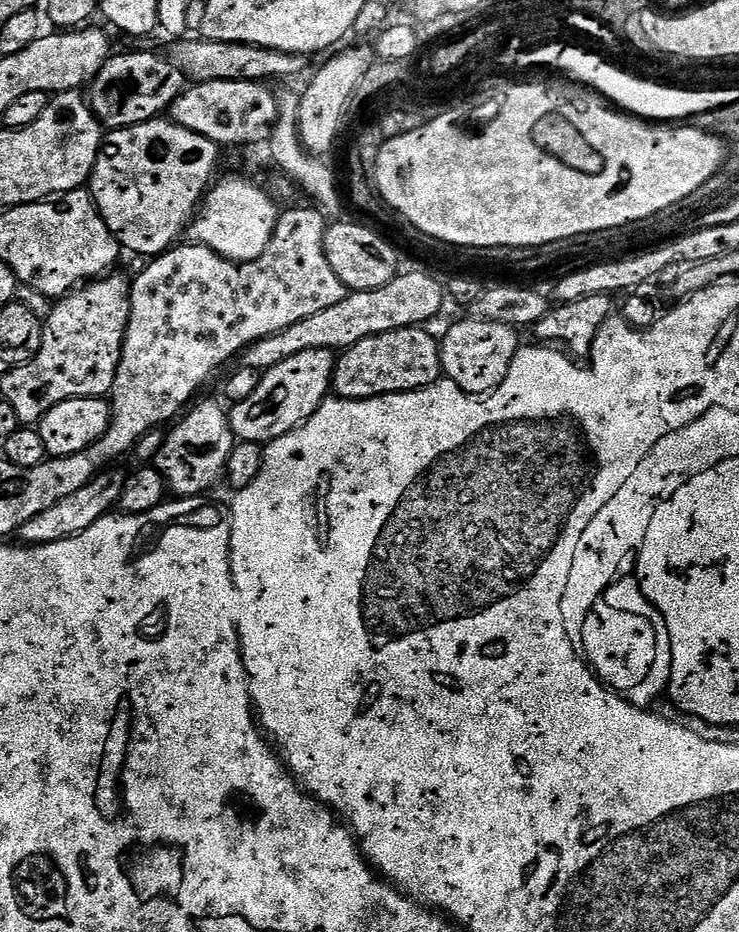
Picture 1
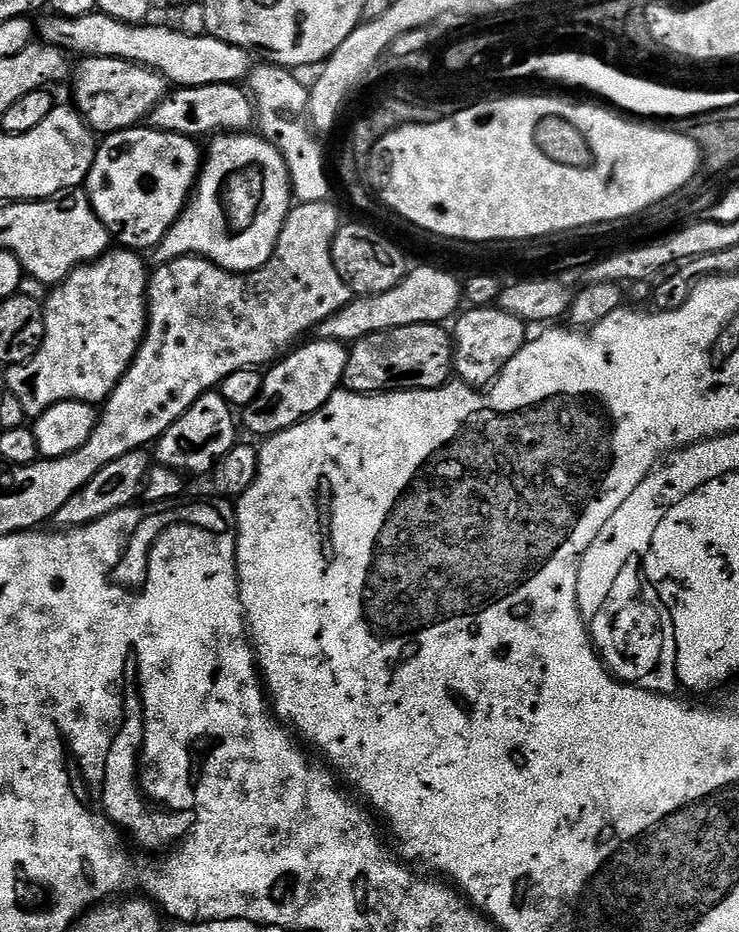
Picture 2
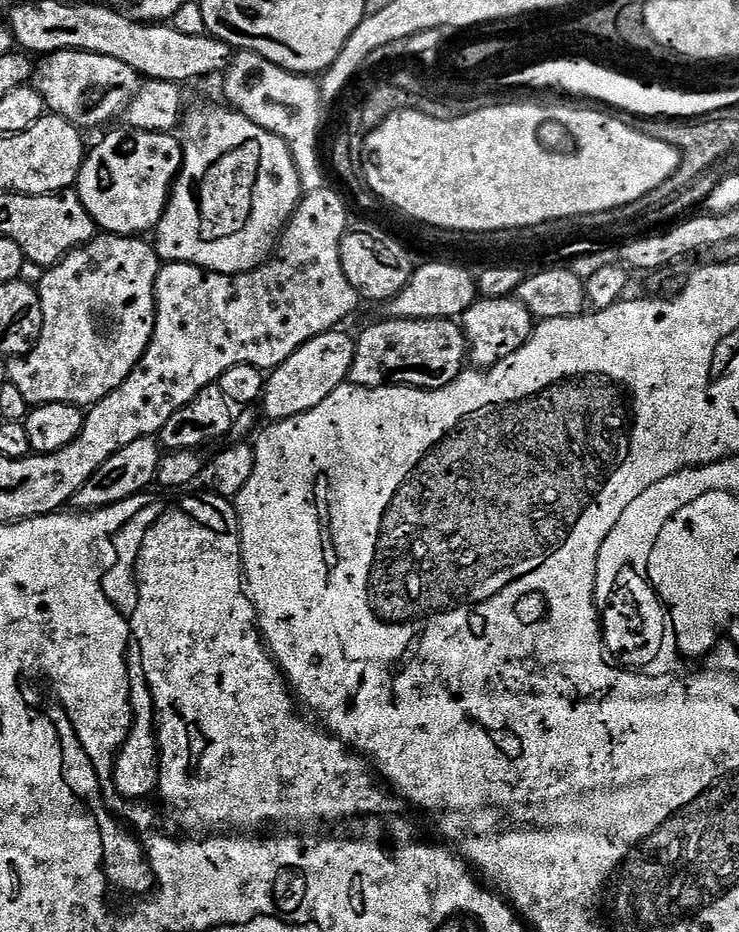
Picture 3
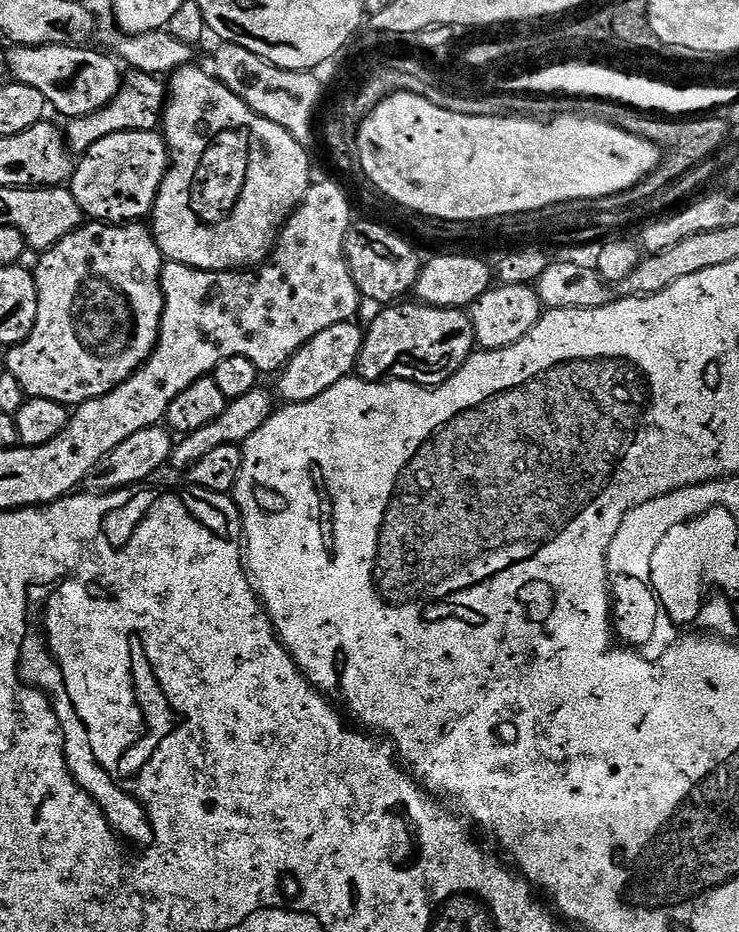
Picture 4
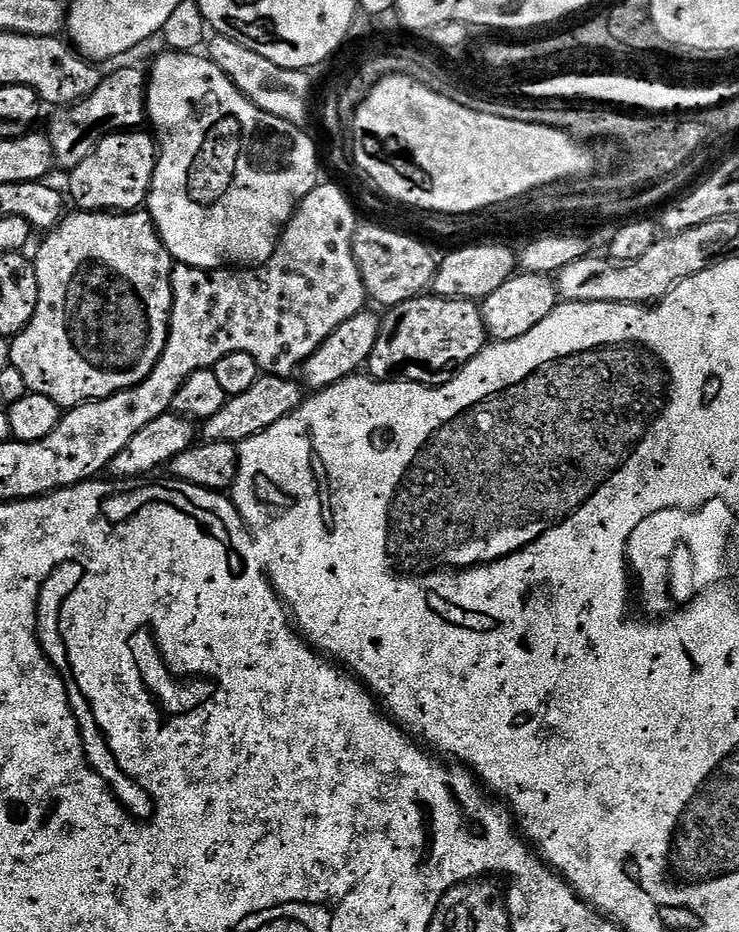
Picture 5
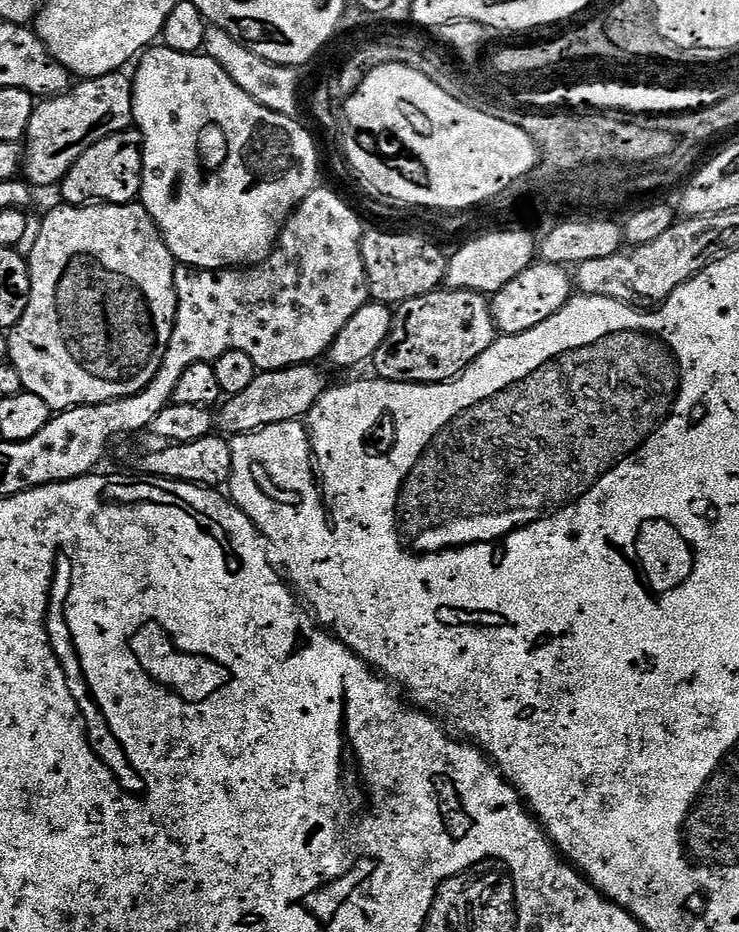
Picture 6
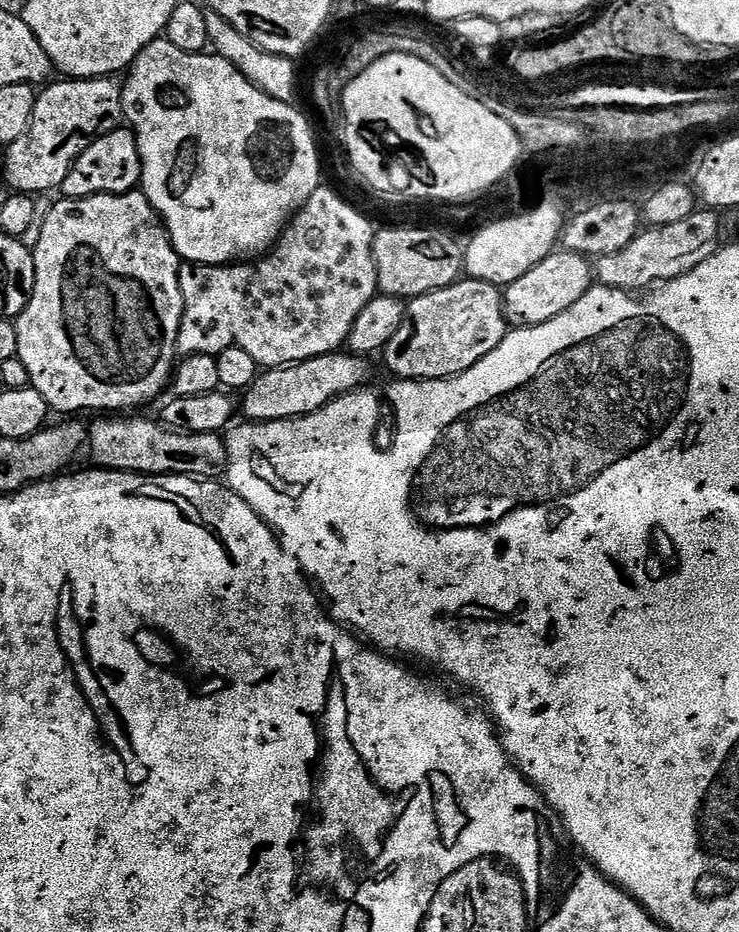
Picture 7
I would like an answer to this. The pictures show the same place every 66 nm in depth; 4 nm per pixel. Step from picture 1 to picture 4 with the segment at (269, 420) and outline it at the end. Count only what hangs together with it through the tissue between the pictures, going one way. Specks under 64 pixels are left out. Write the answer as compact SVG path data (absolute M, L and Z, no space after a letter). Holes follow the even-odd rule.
M347 320L338 326L330 326L330 330L322 330L322 334L314 334L314 338L310 338L310 342L306 342L306 346L298 349L278 376L278 379L280 379L281 401L289 404L301 404L310 398L318 398L318 394L330 390L330 386L334 386L334 382L353 375L356 371L360 351L364 345L365 329L363 327L359 328L358 325L359 323Z

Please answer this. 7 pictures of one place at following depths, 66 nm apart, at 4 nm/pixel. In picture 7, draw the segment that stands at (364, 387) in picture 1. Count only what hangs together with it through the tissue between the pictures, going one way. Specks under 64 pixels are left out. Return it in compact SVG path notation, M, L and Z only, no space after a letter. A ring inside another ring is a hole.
M461 278L455 284L425 296L413 296L404 309L404 321L382 349L384 364L401 380L450 380L461 376L508 335L504 298L495 284Z

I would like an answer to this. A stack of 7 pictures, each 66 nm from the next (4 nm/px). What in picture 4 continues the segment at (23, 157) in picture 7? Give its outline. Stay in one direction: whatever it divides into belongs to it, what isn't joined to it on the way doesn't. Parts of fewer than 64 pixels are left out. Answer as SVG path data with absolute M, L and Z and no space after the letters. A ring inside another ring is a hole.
M129 71L123 77L118 94L109 104L102 106L94 114L77 116L67 121L66 139L73 153L82 154L94 146L94 142L102 142L110 134L119 132L155 132L161 123L166 103L166 84L159 76L151 76L145 72Z

